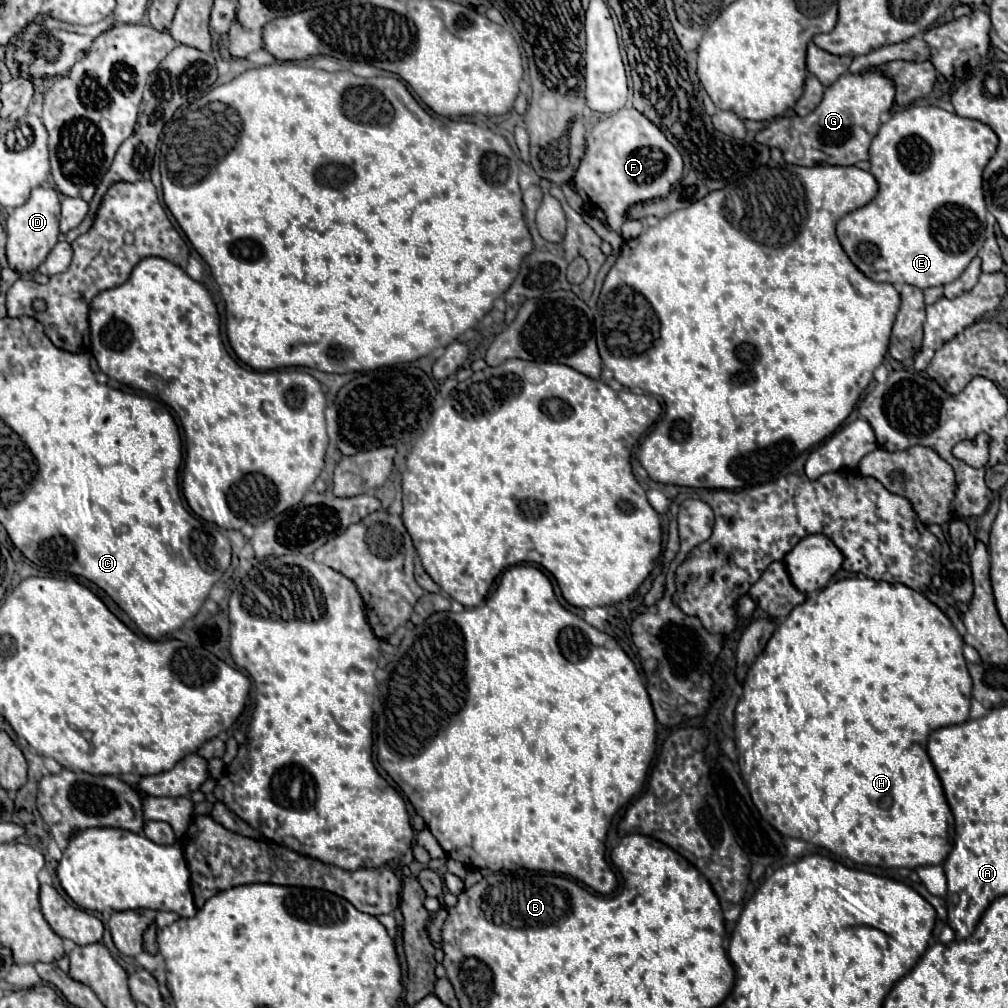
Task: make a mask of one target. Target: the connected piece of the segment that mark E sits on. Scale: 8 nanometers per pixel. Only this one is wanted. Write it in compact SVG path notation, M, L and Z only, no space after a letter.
M912 107L912 109L904 109L894 113L878 131L878 135L874 137L872 145L870 145L870 173L876 177L878 181L878 195L864 207L848 213L846 217L842 217L836 225L836 235L840 245L844 247L846 255L850 257L850 261L872 281L880 281L880 283L908 283L920 289L928 289L928 287L940 287L946 283L952 283L954 279L958 279L962 275L962 271L968 267L968 263L976 257L978 249L984 245L984 227L986 227L986 203L984 203L984 193L982 193L982 171L988 163L988 159L994 155L998 147L998 137L996 133L974 119L964 119L956 113L948 113L940 107Z

